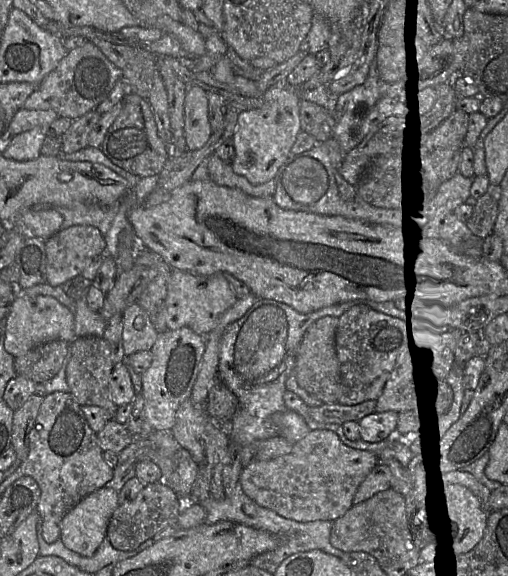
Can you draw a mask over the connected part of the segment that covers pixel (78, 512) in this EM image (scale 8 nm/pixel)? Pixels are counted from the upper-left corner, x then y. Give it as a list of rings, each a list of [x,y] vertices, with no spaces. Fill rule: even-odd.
[[[103,487],[87,495],[69,510],[61,522],[60,538],[64,546],[83,557],[92,557],[102,541],[107,537],[109,521],[119,506],[118,499],[119,492],[110,487]]]

